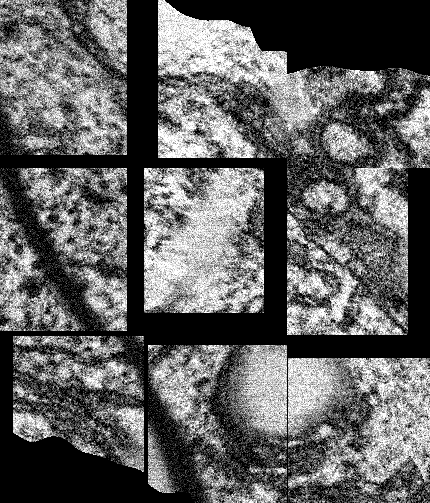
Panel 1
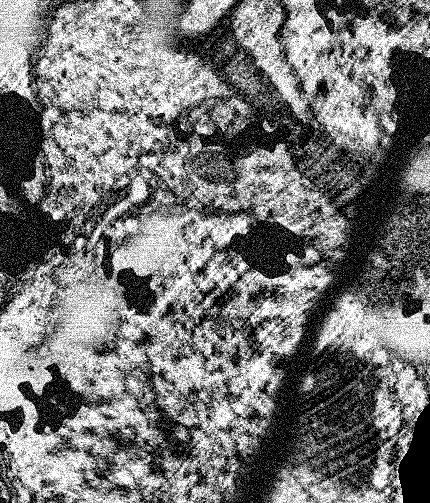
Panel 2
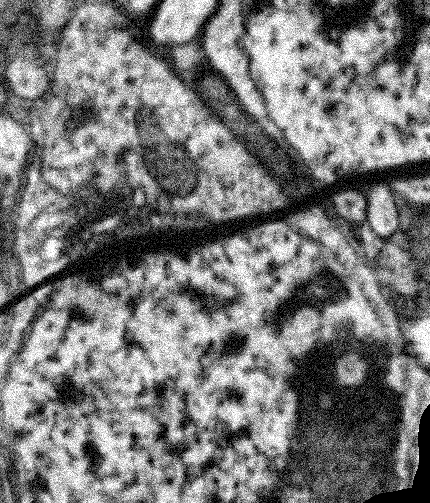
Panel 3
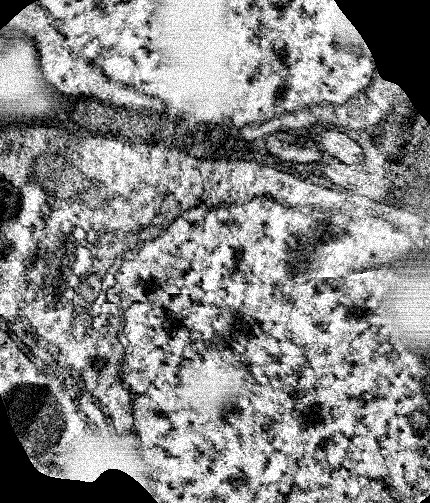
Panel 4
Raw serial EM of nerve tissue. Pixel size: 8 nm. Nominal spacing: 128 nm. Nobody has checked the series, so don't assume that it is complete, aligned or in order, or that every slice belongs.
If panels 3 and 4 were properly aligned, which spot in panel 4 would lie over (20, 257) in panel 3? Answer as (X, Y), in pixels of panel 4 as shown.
(65, 367)

